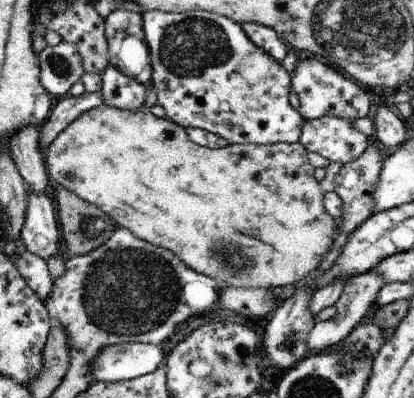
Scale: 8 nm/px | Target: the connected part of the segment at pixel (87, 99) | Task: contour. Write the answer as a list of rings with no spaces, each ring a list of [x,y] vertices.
[[[85,91],[81,96],[60,100],[58,106],[52,110],[52,114],[41,132],[41,151],[43,155],[46,155],[47,147],[55,140],[55,137],[76,118],[79,118],[84,112],[104,104],[100,91],[98,93]]]

